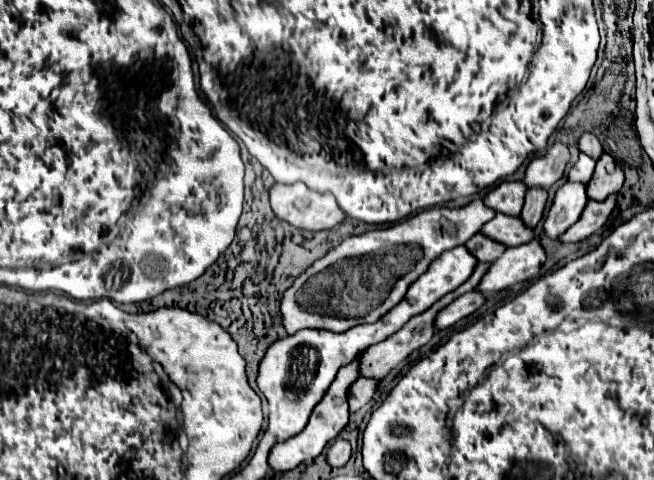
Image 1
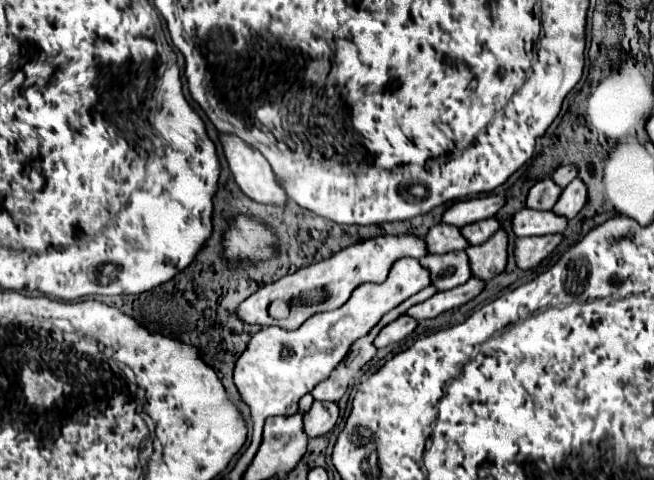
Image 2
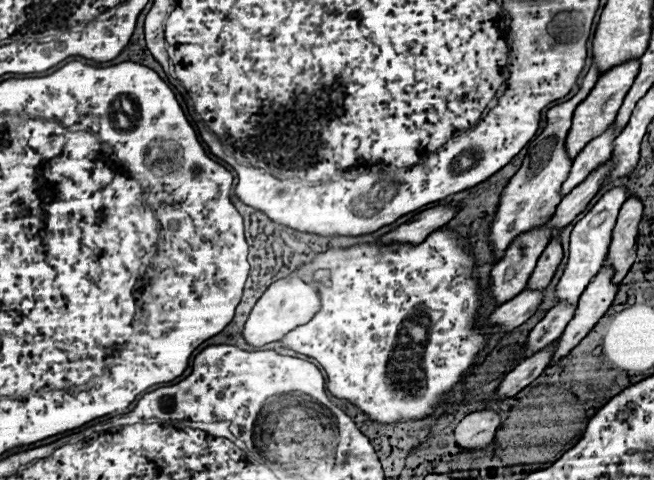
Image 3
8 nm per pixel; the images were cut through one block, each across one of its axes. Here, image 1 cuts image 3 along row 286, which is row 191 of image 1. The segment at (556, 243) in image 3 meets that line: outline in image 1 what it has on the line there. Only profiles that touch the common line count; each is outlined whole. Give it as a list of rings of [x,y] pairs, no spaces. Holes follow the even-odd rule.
[[[528,190],[526,192],[526,200],[524,200],[524,208],[522,208],[522,212],[520,212],[520,220],[528,226],[528,228],[534,228],[538,222],[540,222],[540,218],[542,218],[542,212],[544,212],[544,206],[546,206],[546,198],[548,198],[548,194],[546,194],[546,190]]]

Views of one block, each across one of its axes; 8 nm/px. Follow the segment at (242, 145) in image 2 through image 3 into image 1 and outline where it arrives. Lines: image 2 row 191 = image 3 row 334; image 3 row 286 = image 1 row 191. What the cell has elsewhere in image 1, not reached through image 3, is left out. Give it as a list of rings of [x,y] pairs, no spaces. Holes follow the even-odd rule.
[[[304,182],[272,184],[270,206],[280,220],[302,230],[330,230],[344,220],[334,196],[310,190]]]

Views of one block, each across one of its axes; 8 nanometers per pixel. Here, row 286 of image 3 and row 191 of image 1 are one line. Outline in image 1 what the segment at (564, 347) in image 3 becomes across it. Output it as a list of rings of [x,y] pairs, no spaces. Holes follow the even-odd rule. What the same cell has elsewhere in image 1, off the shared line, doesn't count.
[[[602,154],[596,162],[594,176],[586,184],[586,192],[590,200],[606,200],[610,194],[616,194],[624,184],[624,172],[620,164],[610,156]]]

